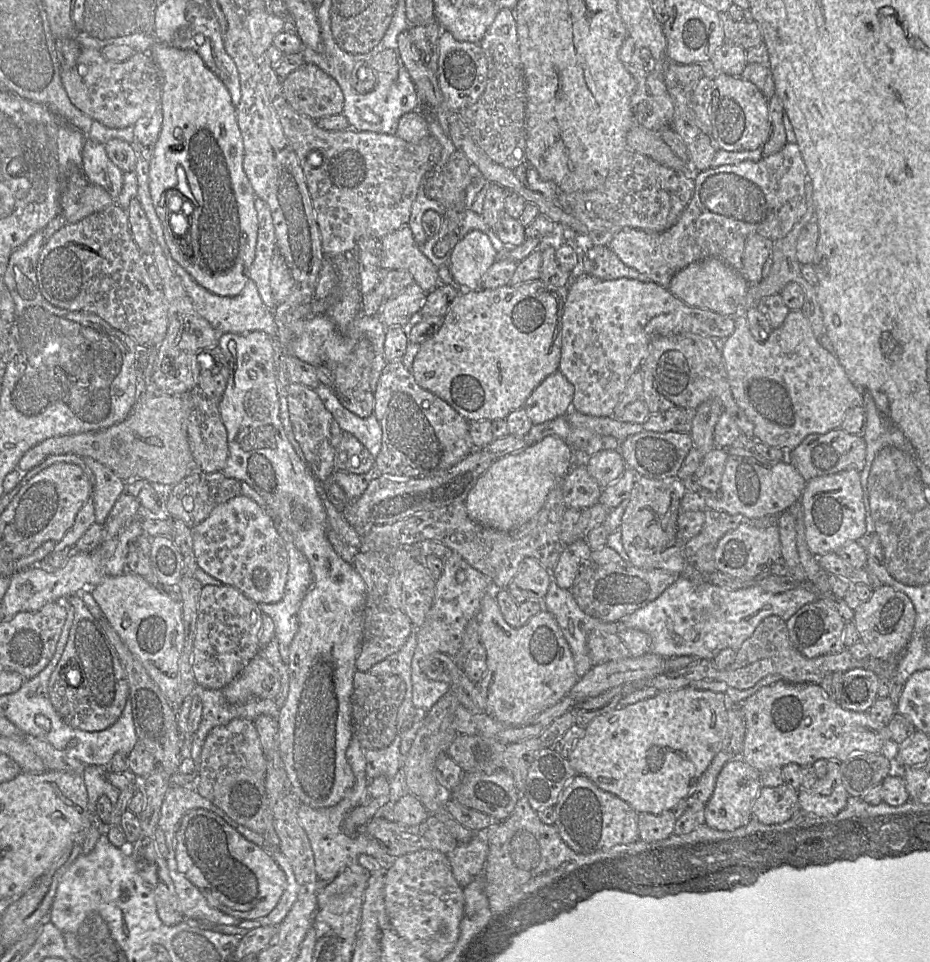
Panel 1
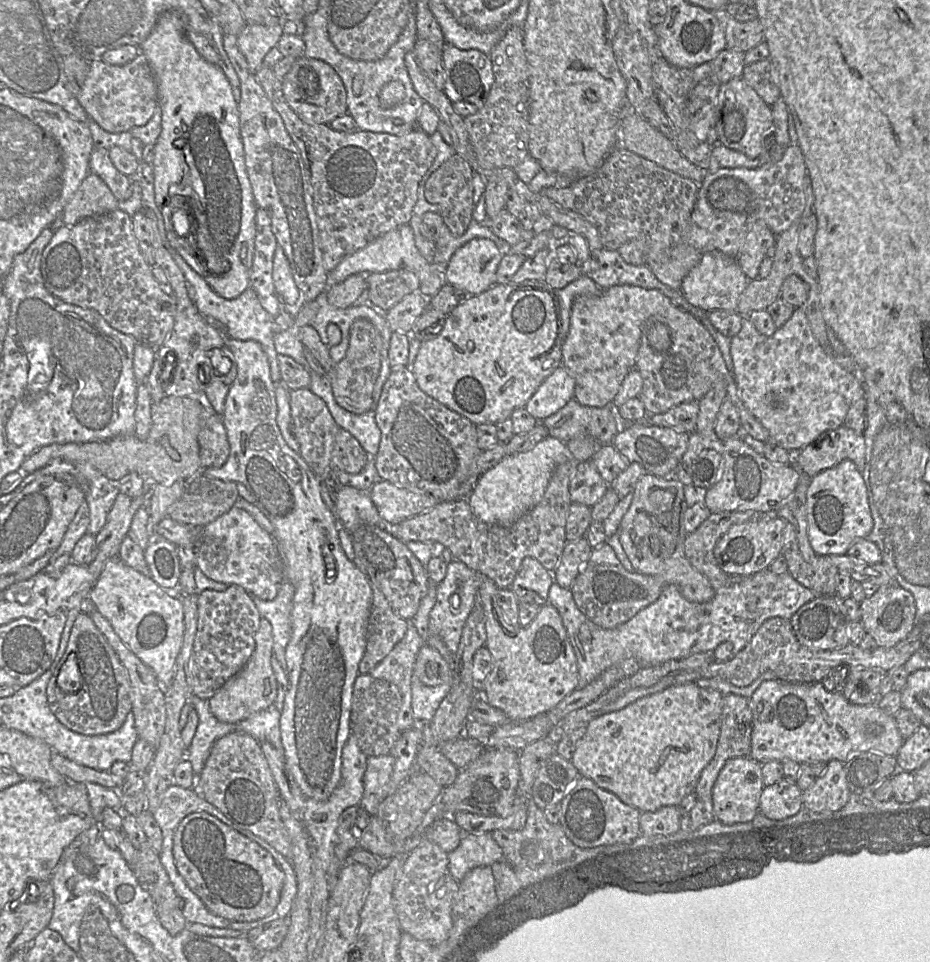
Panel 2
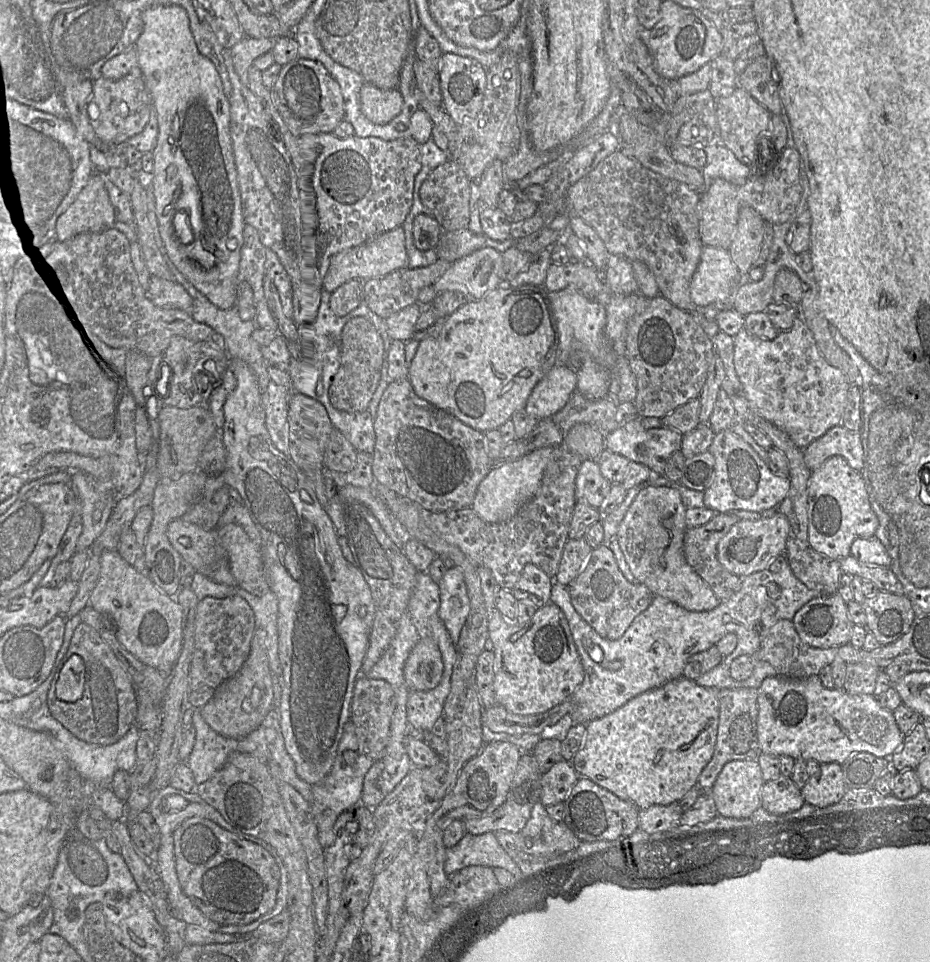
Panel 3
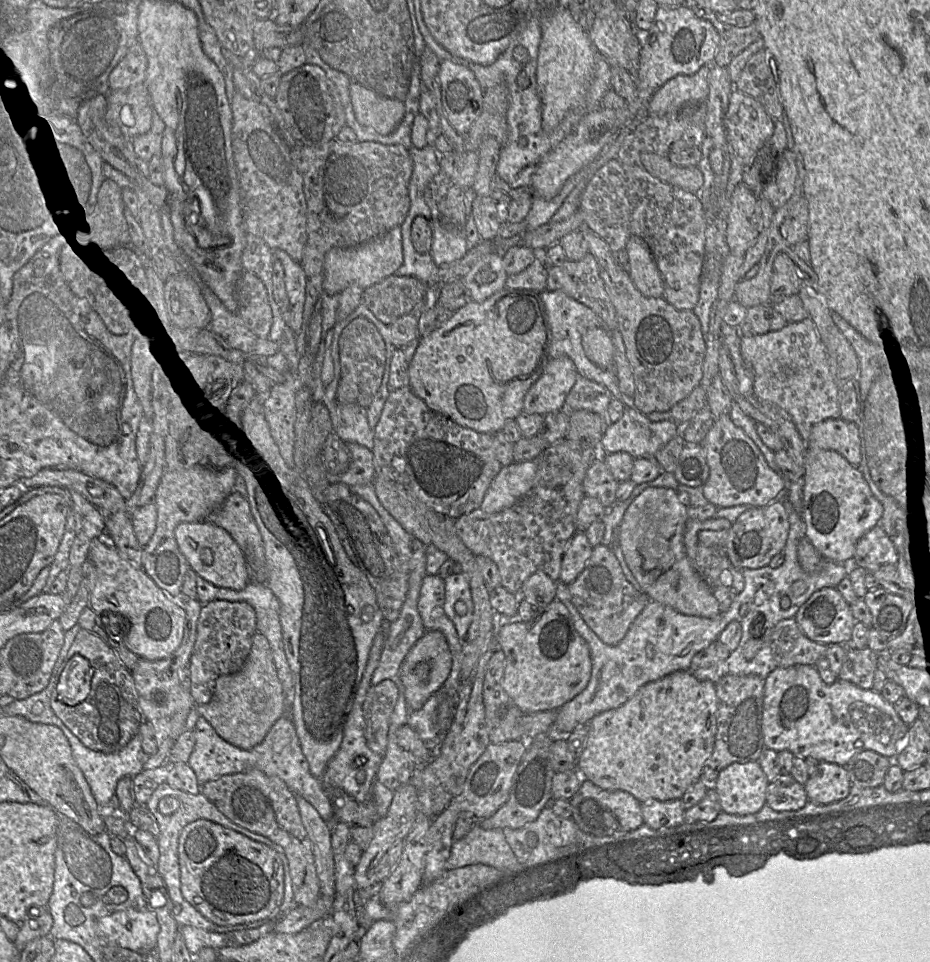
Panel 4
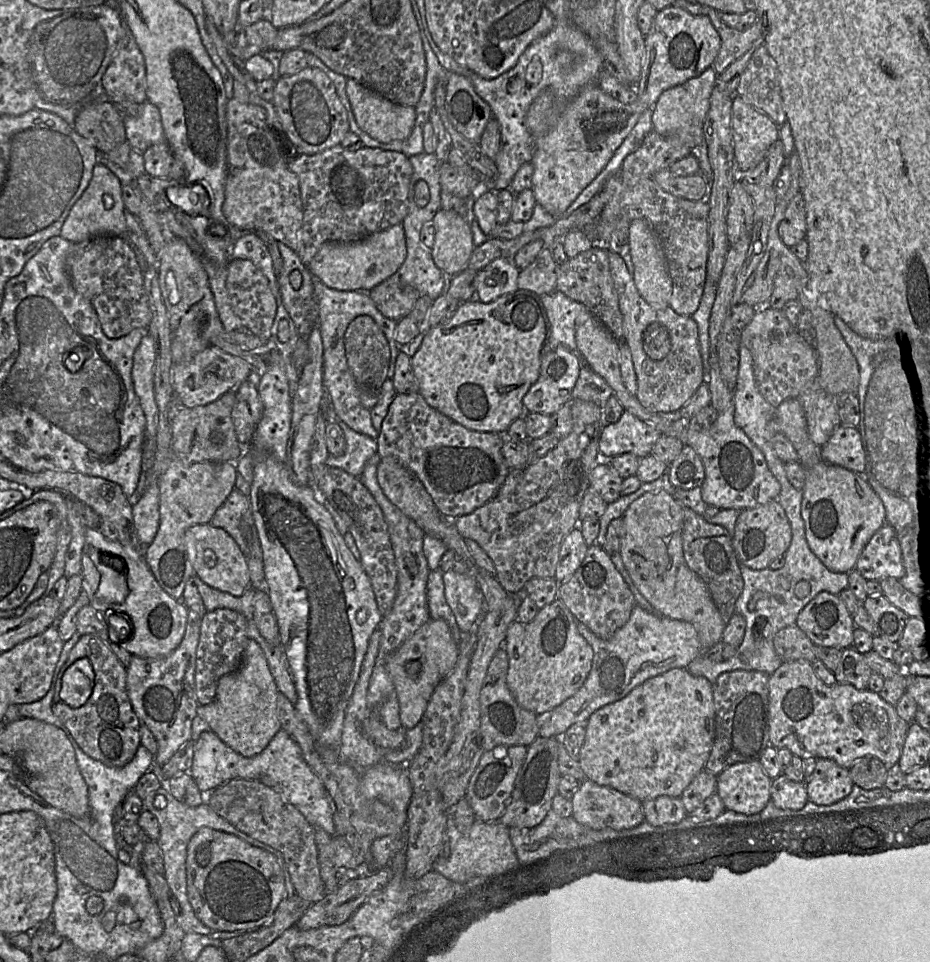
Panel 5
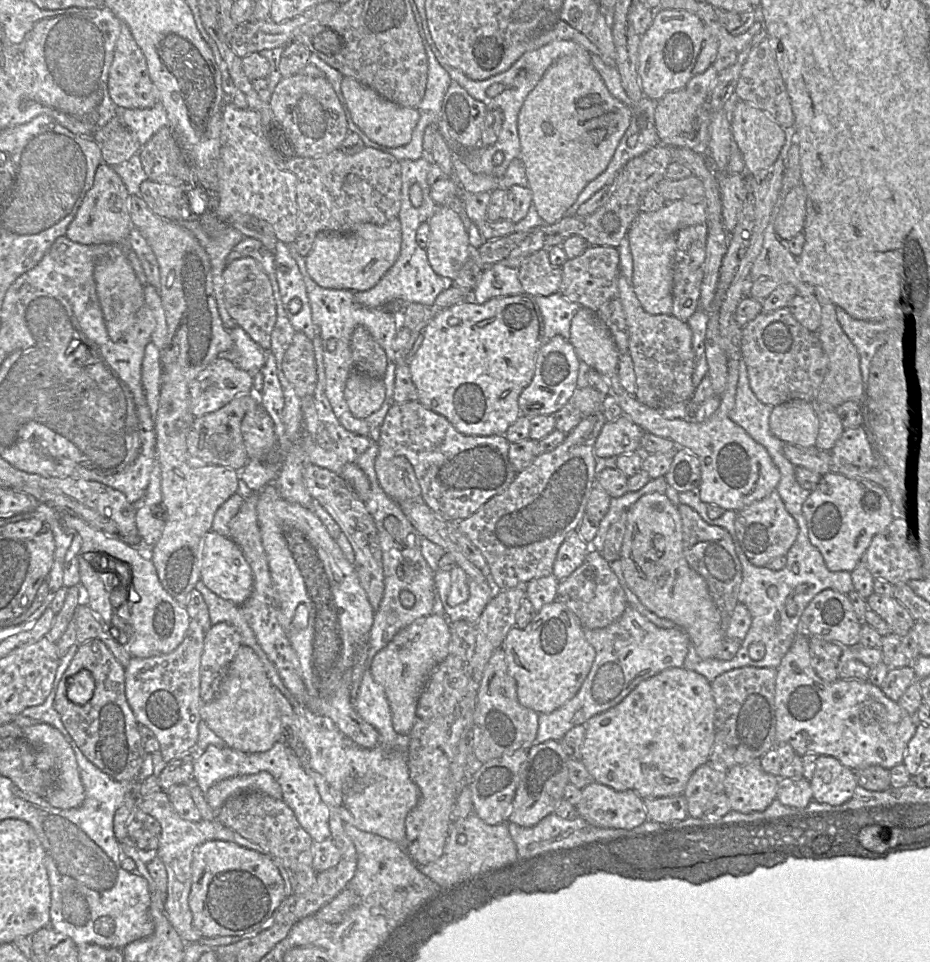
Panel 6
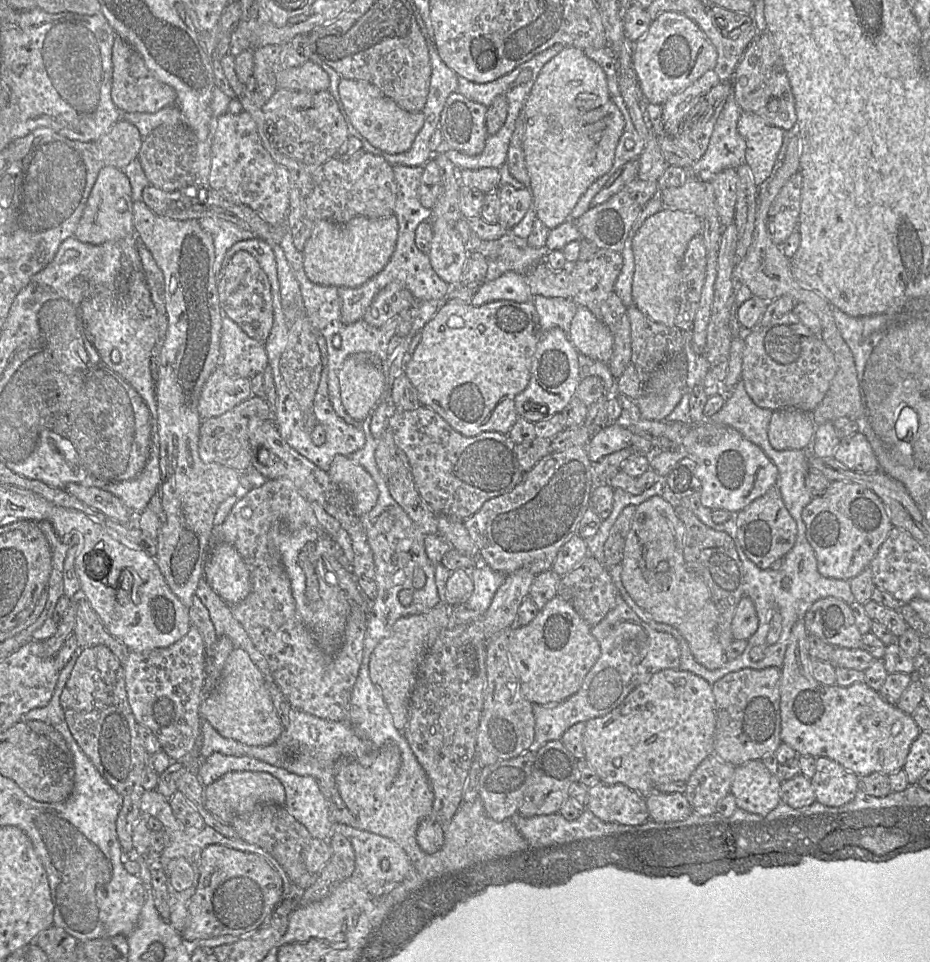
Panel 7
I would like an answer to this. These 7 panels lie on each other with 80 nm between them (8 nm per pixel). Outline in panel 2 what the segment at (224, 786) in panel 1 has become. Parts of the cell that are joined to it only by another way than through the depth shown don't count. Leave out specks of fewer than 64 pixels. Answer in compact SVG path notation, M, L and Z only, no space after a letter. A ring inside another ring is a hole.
M232 732L219 738L213 744L193 789L228 818L266 840L292 861L291 843L279 814L281 796L258 740L240 732Z

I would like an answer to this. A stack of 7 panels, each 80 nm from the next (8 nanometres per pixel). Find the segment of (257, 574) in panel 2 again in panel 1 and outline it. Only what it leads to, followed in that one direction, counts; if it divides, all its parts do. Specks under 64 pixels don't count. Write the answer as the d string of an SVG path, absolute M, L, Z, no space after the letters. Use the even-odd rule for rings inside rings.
M238 495L216 506L210 515L192 528L196 561L206 573L240 590L257 604L271 604L283 598L289 555L273 519L254 500Z

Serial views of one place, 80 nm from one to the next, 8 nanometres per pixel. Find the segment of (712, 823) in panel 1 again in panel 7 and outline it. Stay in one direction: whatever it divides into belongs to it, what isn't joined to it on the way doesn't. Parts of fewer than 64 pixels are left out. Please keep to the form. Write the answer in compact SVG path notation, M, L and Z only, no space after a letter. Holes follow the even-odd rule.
M761 759L751 760L735 767L730 793L739 809L766 815L781 801L781 784Z

